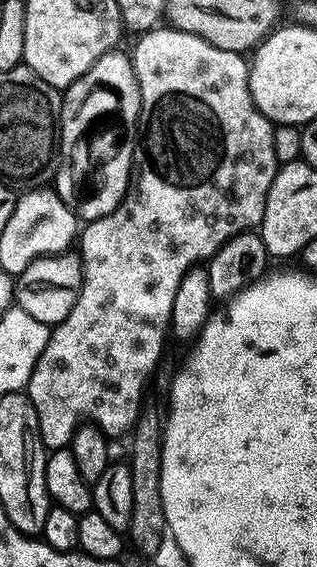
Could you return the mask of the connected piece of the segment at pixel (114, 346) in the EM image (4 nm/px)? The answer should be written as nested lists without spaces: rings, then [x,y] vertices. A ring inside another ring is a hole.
[[[174,27],[163,28],[147,30],[138,38],[139,42],[136,43],[135,50],[130,50],[129,53],[141,95],[137,144],[133,158],[133,180],[127,194],[123,197],[123,202],[116,209],[109,211],[109,215],[96,221],[86,222],[82,226],[77,237],[77,253],[82,262],[82,285],[78,289],[76,302],[73,303],[68,317],[51,329],[49,343],[45,343],[45,351],[41,351],[41,359],[37,359],[37,367],[33,367],[33,375],[25,390],[27,398],[31,400],[37,411],[37,423],[43,444],[51,451],[70,446],[72,435],[84,423],[90,423],[111,439],[121,436],[122,433],[130,434],[134,430],[145,408],[143,392],[146,391],[147,384],[150,383],[151,376],[159,365],[159,356],[163,353],[163,340],[168,340],[169,337],[173,299],[177,296],[181,281],[192,269],[210,262],[211,257],[227,241],[238,237],[240,233],[258,230],[265,215],[265,199],[269,195],[269,187],[280,166],[273,151],[275,125],[256,107],[255,99],[251,94],[251,70],[248,58],[241,53],[213,47],[213,43],[192,33]]]

